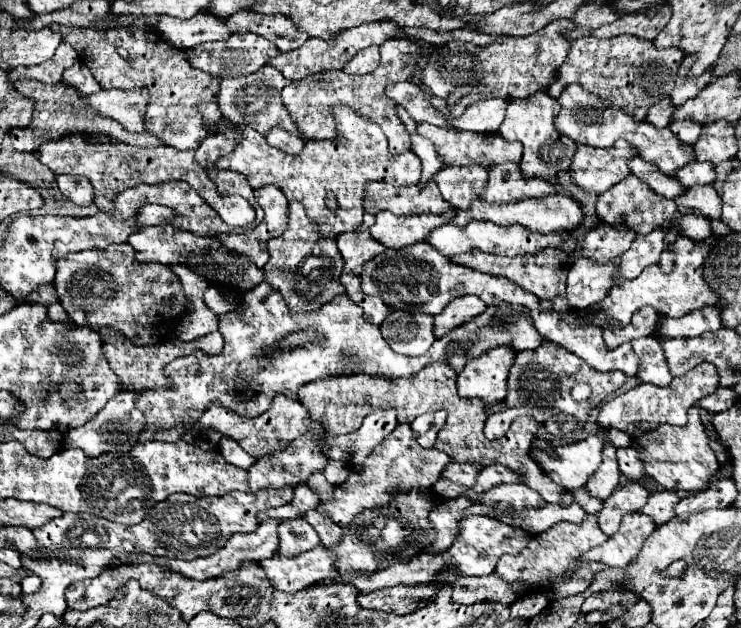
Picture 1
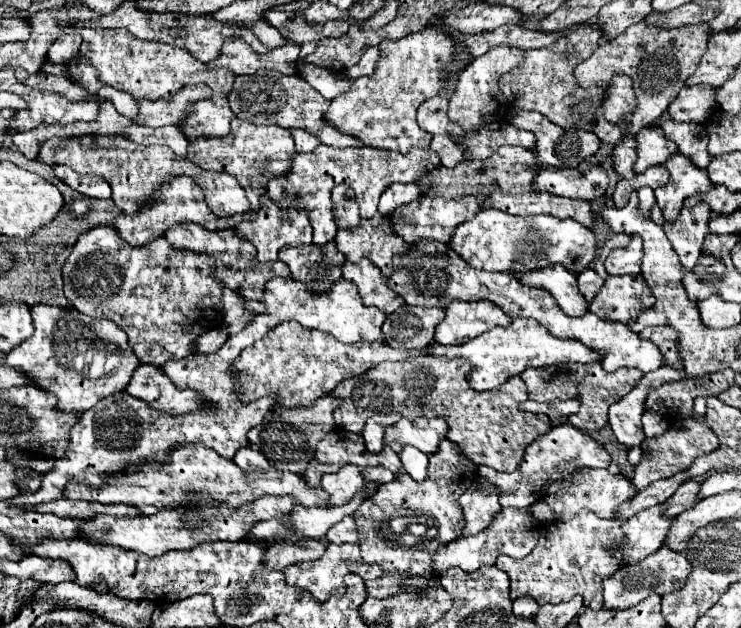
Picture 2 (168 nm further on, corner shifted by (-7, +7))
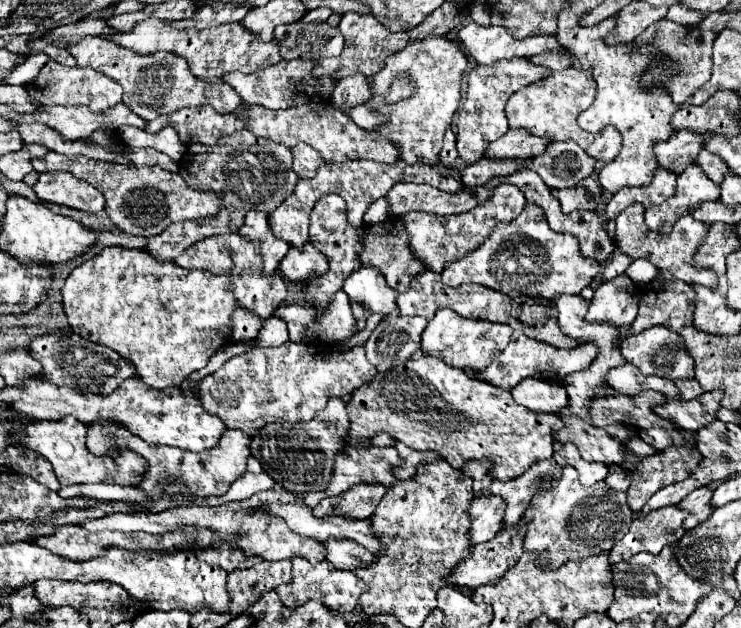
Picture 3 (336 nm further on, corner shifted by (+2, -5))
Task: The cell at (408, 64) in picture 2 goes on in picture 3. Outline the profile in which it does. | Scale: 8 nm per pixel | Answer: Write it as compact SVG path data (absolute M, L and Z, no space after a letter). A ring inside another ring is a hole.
M445 36L441 38L425 38L417 44L407 46L403 52L397 52L385 60L385 68L373 76L371 82L371 100L367 106L387 114L389 122L377 128L383 136L389 136L395 144L399 144L401 160L407 164L423 162L423 164L437 164L439 152L443 144L443 134L451 126L453 114L459 108L461 100L461 78L467 70L467 56L465 52ZM407 74L417 84L415 94L409 100L401 100L397 104L385 104L385 94L389 92L389 84L395 76Z

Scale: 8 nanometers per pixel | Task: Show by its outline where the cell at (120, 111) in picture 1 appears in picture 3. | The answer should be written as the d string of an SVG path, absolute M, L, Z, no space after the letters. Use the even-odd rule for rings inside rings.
M193 106L181 108L171 114L161 114L153 122L149 122L147 130L159 132L165 126L173 126L183 144L215 144L221 136L231 135L237 130L247 130L247 122L243 122L237 112L219 114L213 106Z

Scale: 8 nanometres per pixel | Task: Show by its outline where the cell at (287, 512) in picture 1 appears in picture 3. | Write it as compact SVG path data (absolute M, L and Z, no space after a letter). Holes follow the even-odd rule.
M359 484L341 496L323 498L315 508L315 516L345 516L349 520L371 518L387 488L381 484Z

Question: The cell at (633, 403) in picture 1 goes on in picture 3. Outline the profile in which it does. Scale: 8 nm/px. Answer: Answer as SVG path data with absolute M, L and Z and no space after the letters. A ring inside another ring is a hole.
M715 390L715 392L705 392L703 396L689 400L689 402L667 400L663 406L655 406L653 410L661 418L673 422L675 426L679 426L683 430L697 432L699 428L703 428L705 424L715 420L721 398L723 398L723 392Z

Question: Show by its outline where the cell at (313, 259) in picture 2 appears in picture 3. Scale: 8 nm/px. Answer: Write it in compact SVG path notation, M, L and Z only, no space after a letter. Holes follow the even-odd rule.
M311 244L305 248L289 248L279 264L279 272L291 282L305 282L307 276L321 276L329 268L327 258Z

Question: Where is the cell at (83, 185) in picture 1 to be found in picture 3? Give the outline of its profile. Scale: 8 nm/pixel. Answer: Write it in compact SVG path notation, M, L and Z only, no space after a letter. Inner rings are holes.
M53 170L39 174L33 192L41 202L77 208L83 212L101 212L105 208L103 194L85 180L77 180L71 172Z

